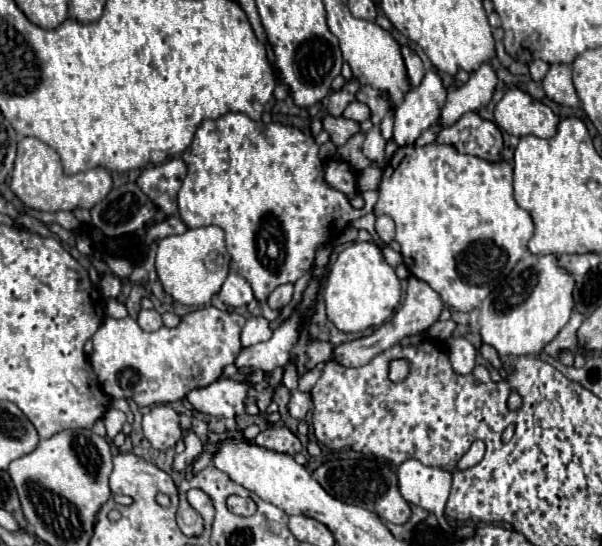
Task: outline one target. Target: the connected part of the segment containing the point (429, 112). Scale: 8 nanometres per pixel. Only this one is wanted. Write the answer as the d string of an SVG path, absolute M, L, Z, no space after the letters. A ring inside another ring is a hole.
M426 72L420 86L406 92L402 104L394 110L394 142L410 146L416 138L438 120L446 104L446 88L440 74Z

